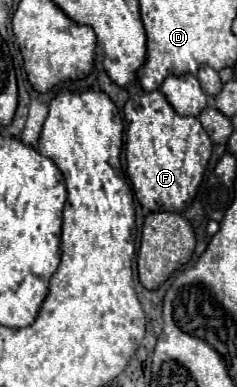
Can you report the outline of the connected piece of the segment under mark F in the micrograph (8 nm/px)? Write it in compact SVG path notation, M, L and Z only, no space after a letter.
M160 91L152 93L136 93L128 99L124 107L126 123L128 123L128 133L126 133L126 171L128 179L132 183L134 195L138 203L146 211L186 211L196 197L196 191L202 183L210 153L212 153L212 141L202 129L198 117L182 117L178 115L172 105L166 101L166 97Z

